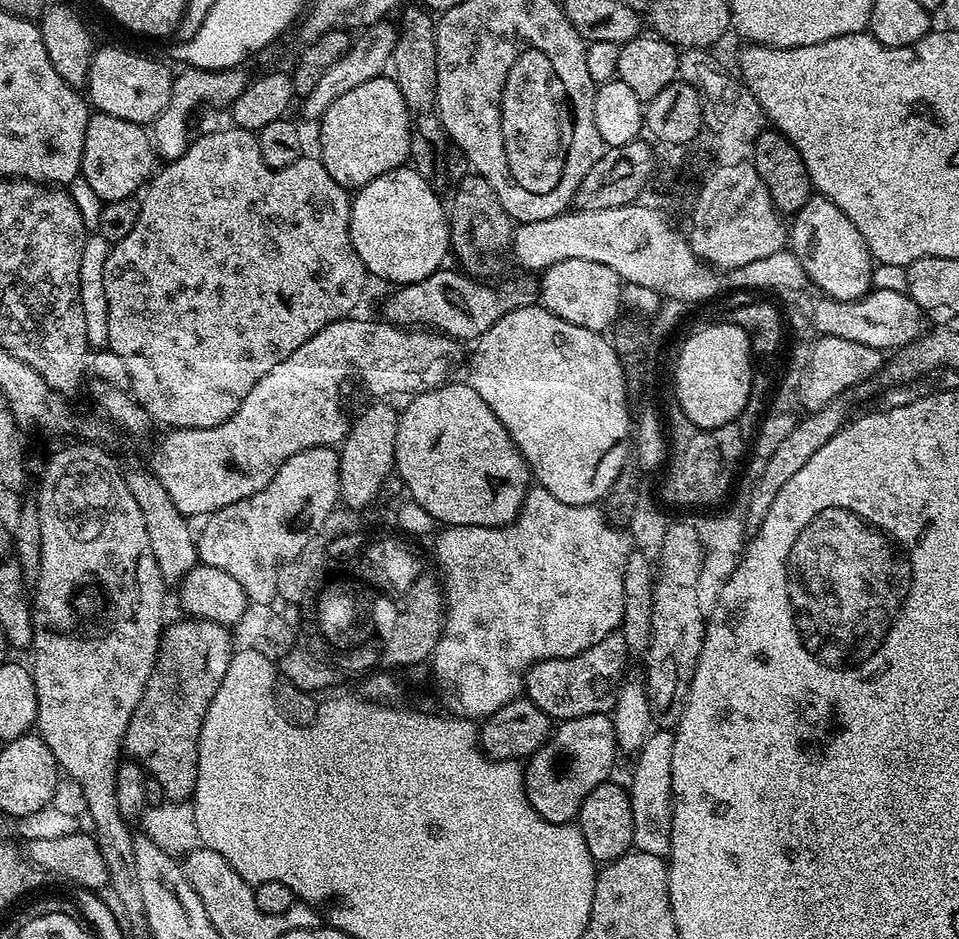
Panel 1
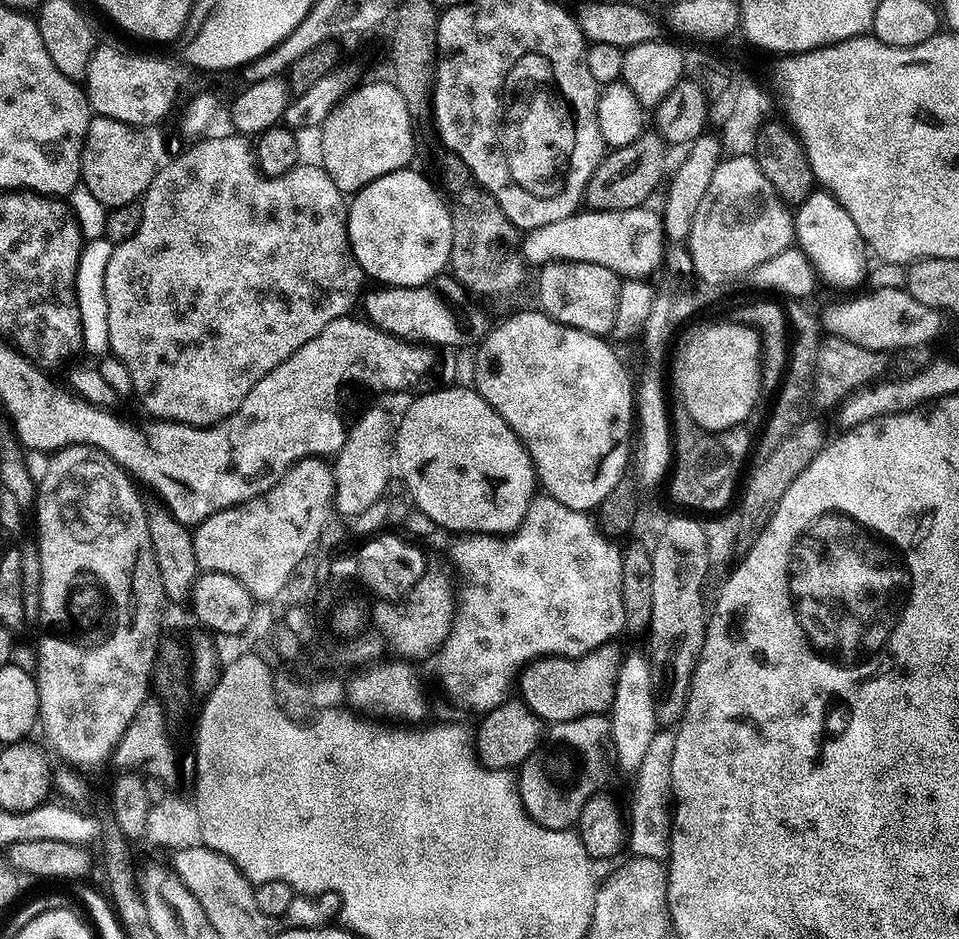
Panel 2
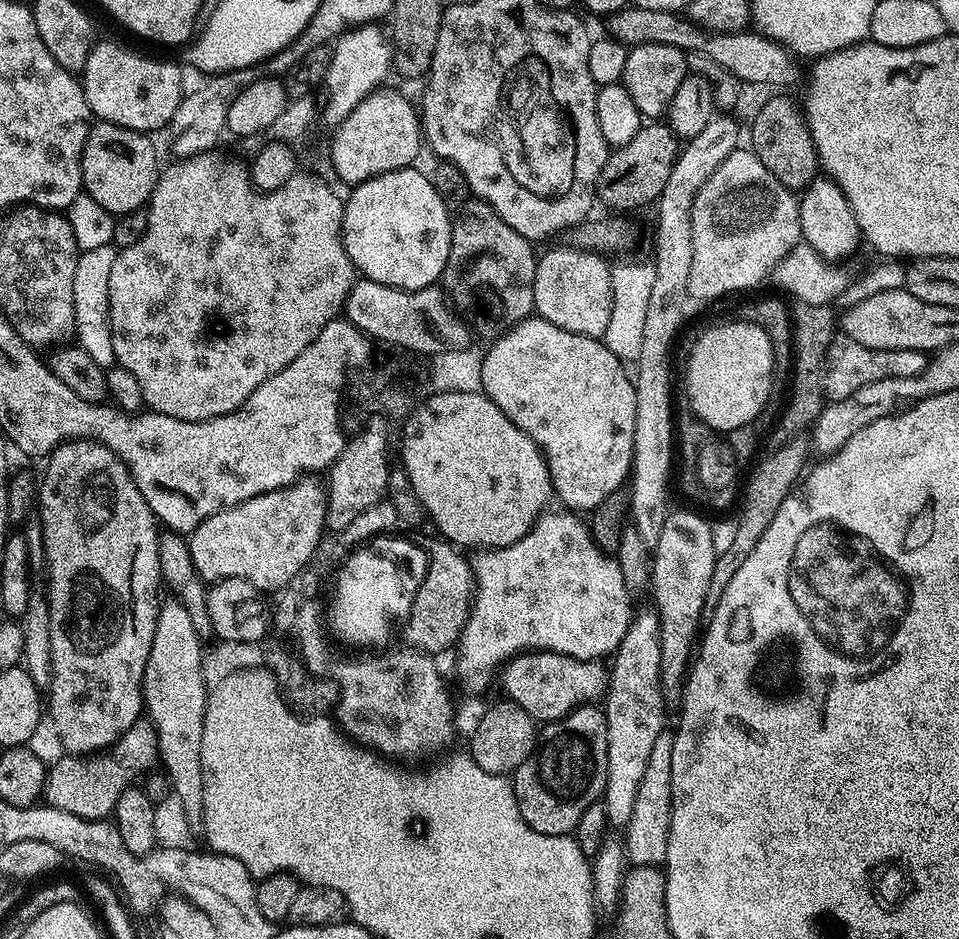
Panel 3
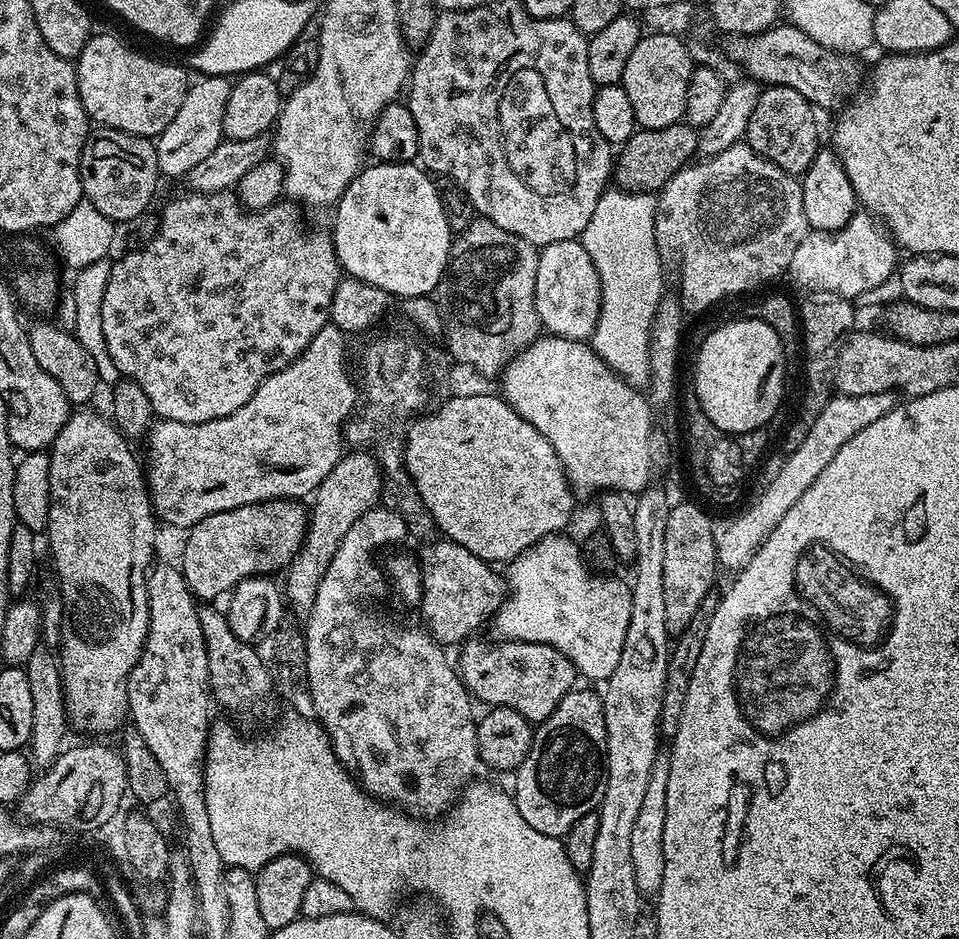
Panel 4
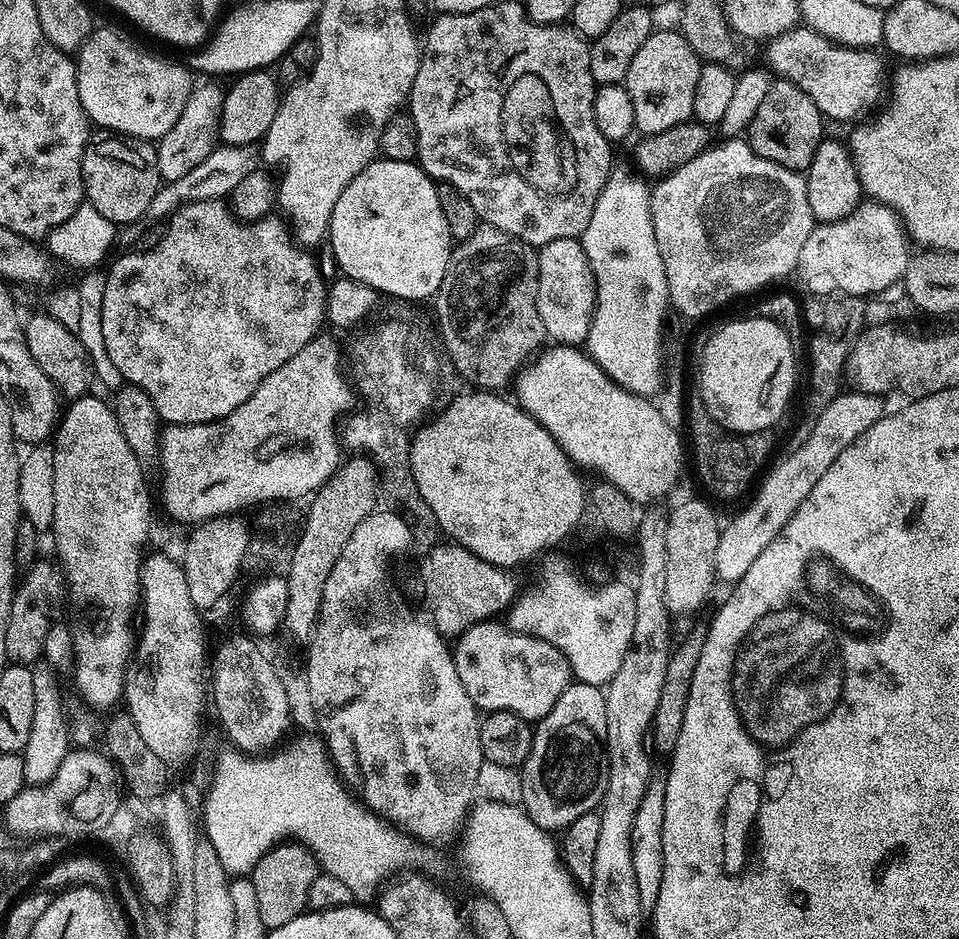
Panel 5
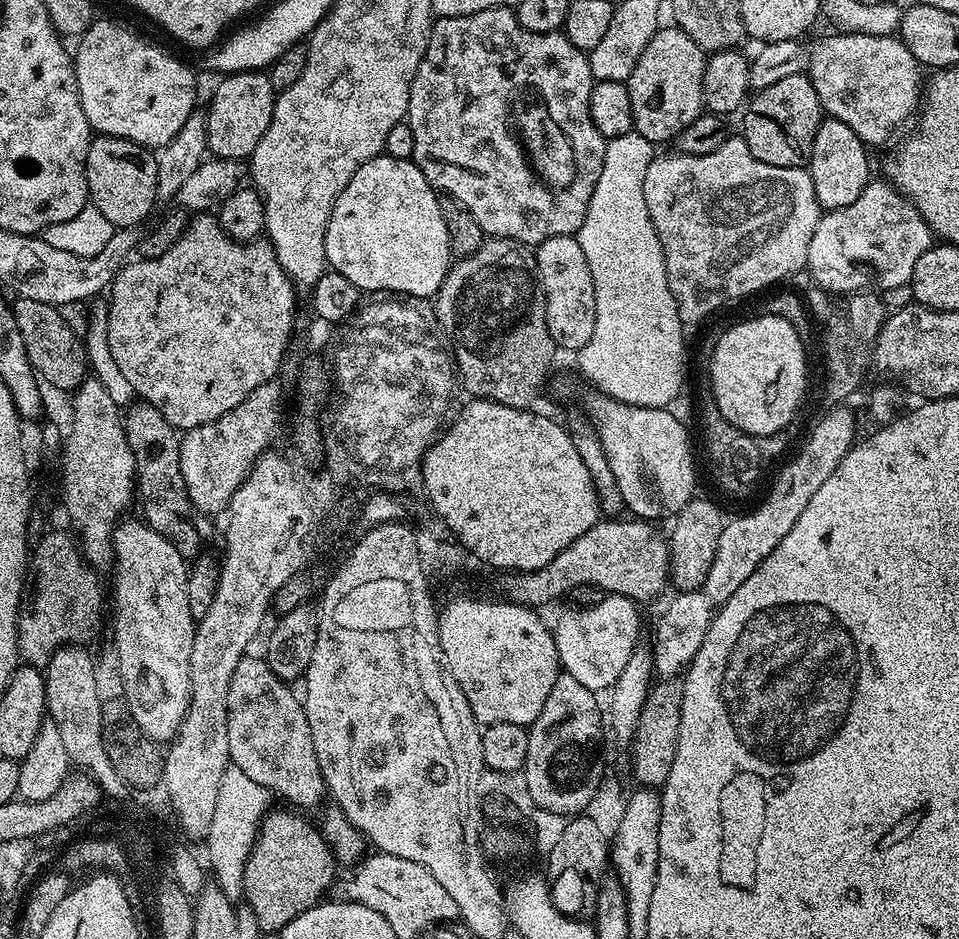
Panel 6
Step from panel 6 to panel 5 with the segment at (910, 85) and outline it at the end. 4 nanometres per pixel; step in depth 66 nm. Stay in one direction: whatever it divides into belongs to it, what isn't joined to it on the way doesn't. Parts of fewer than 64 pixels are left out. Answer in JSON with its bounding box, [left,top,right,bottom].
[766,26,885,121]

